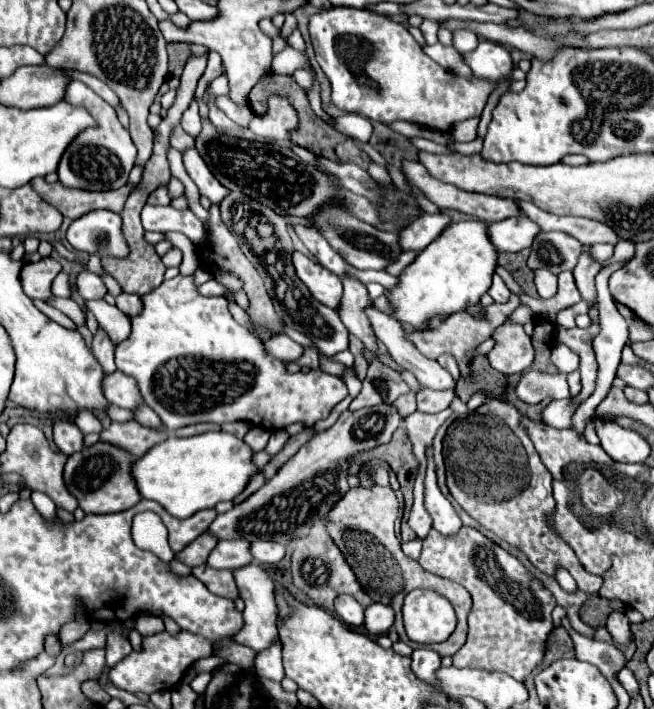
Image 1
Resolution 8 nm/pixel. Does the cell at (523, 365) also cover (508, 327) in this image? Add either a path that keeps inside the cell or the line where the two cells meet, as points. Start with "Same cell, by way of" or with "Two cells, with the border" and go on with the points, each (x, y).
Same cell, by way of (511, 348)

